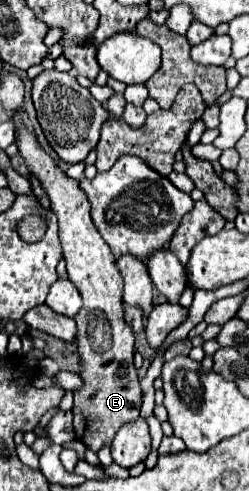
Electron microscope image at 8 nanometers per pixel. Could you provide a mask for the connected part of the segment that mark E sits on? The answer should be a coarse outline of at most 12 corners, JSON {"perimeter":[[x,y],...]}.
{"perimeter":[[25,128],[17,146],[59,218],[83,296],[75,440],[99,452],[139,418],[123,278],[77,180]]}

